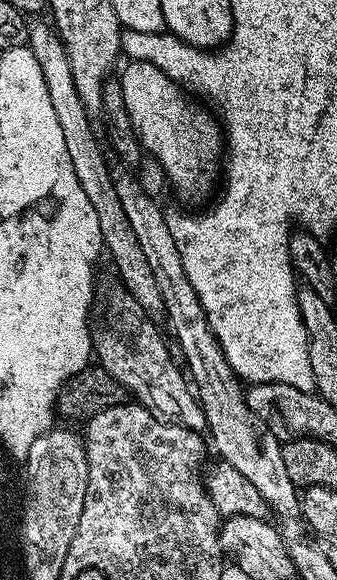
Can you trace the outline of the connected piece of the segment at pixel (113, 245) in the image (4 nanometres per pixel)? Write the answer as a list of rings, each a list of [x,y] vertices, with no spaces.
[[[49,23],[34,24],[30,30],[28,46],[36,54],[37,61],[46,78],[48,96],[52,98],[52,108],[60,118],[60,128],[64,130],[64,142],[68,145],[68,156],[72,158],[72,168],[76,170],[76,178],[80,178],[80,186],[84,186],[84,194],[88,194],[88,202],[96,206],[96,218],[100,218],[100,234],[105,251],[110,252],[114,264],[118,267],[121,287],[126,288],[140,302],[143,308],[157,314],[163,311],[160,286],[156,282],[156,274],[140,250],[140,241],[128,222],[128,214],[124,214],[124,206],[120,204],[120,194],[116,194],[114,179],[110,173],[110,164],[98,145],[98,136],[90,125],[91,113],[86,111],[84,102],[80,102],[80,94],[76,94],[76,82],[72,78],[72,66],[68,62],[66,48],[62,38]]]

